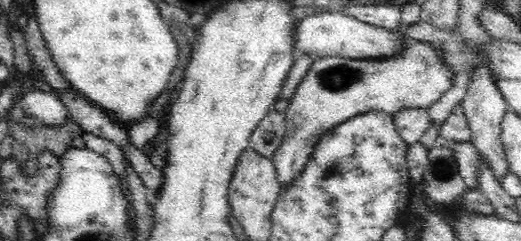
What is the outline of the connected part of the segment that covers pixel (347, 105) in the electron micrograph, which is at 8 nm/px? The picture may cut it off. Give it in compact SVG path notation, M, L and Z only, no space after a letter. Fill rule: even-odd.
M406 35L402 54L381 59L316 58L286 109L286 133L272 156L279 185L285 189L311 159L319 138L343 122L367 112L381 111L395 116L409 108L429 108L451 90L453 71L437 48Z

